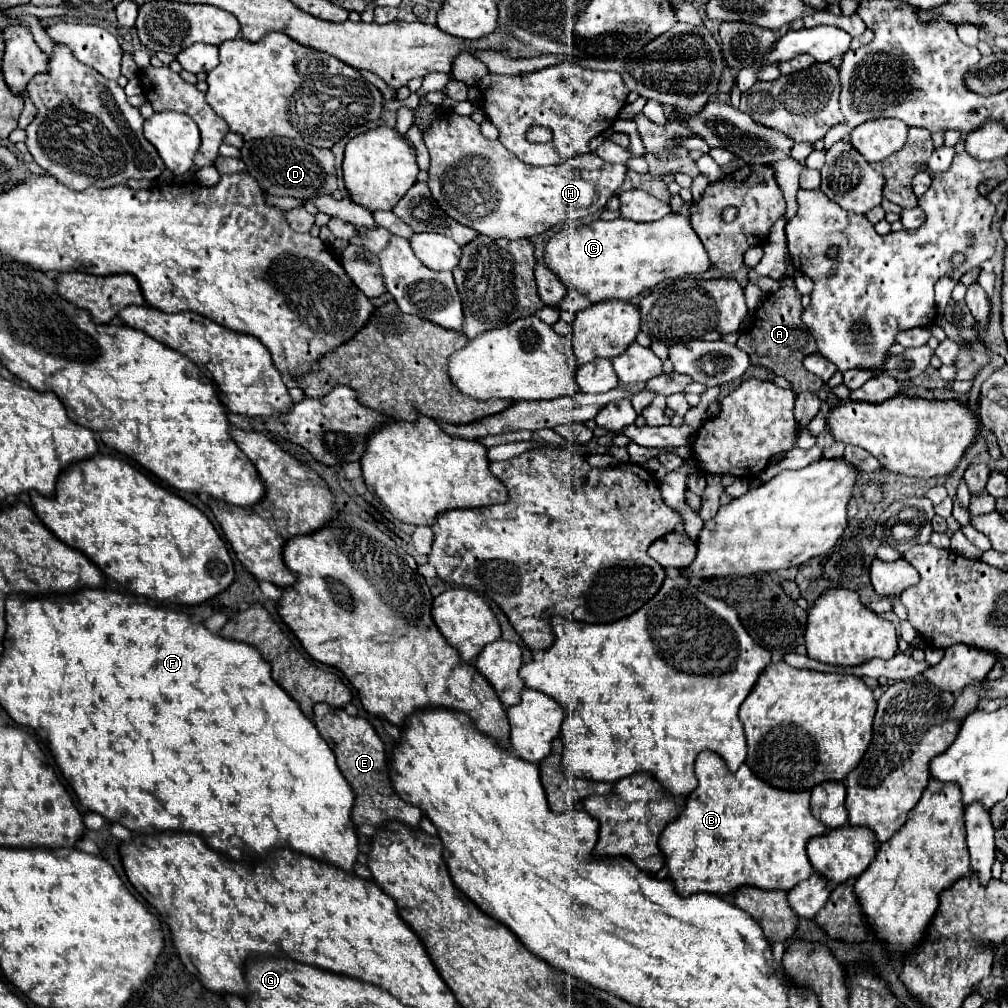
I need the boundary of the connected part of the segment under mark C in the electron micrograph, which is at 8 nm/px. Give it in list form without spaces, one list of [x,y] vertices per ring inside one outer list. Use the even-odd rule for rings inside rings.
[[[675,212],[667,214],[657,222],[647,222],[647,224],[615,218],[609,222],[595,220],[579,228],[571,228],[571,226],[563,228],[559,234],[555,234],[549,240],[543,260],[565,282],[567,288],[585,294],[593,304],[603,300],[631,300],[661,282],[674,281],[685,274],[701,274],[711,268],[711,260],[699,236],[693,232],[689,220],[683,214],[675,214]]]

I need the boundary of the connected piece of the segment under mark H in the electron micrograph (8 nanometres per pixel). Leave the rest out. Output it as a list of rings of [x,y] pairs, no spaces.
[[[447,112],[441,118],[433,120],[423,134],[423,142],[431,154],[429,188],[437,204],[459,224],[469,226],[475,232],[491,238],[507,238],[507,240],[533,238],[561,222],[579,220],[583,216],[595,214],[603,210],[603,206],[611,196],[617,194],[627,176],[625,164],[605,162],[595,152],[575,156],[559,166],[541,166],[541,168],[527,166],[513,152],[509,152],[499,140],[485,138],[477,122],[473,122],[469,116],[459,116],[455,112]]]

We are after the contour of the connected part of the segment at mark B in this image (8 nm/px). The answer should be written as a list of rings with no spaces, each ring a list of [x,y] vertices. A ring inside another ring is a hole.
[[[701,752],[695,762],[695,774],[699,786],[687,796],[681,816],[667,824],[659,838],[659,850],[663,852],[669,880],[679,896],[691,896],[697,892],[709,894],[733,894],[741,886],[755,886],[761,890],[793,890],[801,880],[813,874],[811,862],[805,854],[805,846],[813,836],[825,834],[827,828],[819,824],[809,810],[809,792],[783,792],[775,790],[743,764],[737,772],[729,772],[723,758],[715,752]]]

